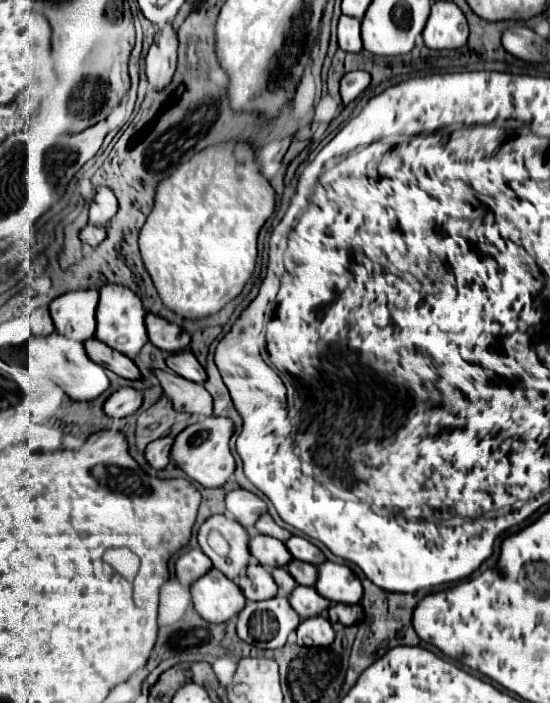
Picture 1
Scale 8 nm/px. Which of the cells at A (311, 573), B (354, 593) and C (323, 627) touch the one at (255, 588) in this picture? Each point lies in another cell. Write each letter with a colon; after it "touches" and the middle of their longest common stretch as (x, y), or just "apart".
A: apart
B: apart
C: apart

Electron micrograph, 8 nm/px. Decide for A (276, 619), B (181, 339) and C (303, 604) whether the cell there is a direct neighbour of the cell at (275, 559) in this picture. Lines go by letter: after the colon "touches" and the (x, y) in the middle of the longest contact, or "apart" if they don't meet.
A: apart
B: apart
C: apart

